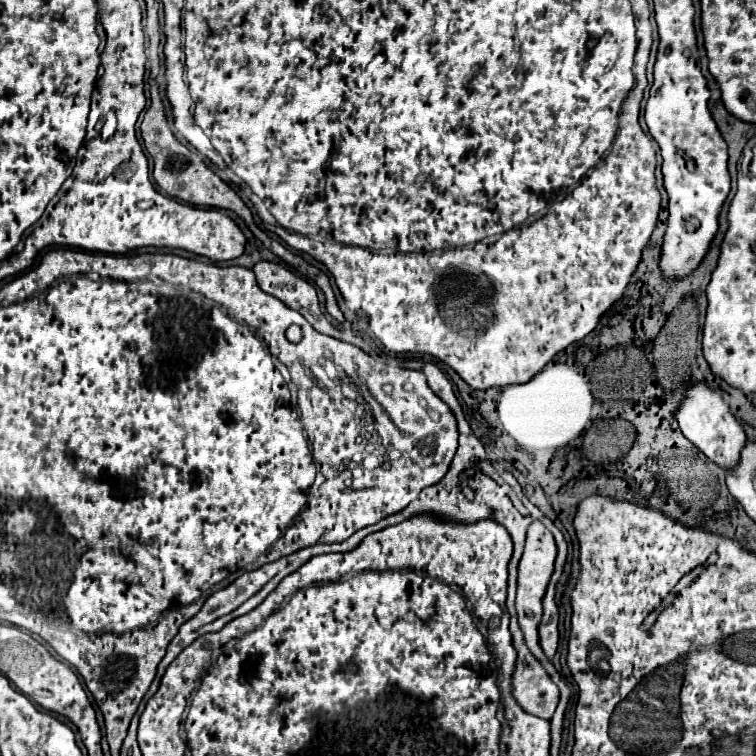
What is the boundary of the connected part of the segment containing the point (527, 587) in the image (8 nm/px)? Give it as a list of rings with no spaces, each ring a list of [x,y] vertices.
[[[534,521],[530,527],[528,527],[528,535],[526,535],[526,547],[524,547],[524,555],[520,559],[520,565],[518,565],[518,595],[516,595],[516,609],[518,609],[518,621],[520,621],[520,627],[524,631],[524,637],[526,637],[526,643],[530,647],[530,651],[536,655],[536,659],[544,665],[544,669],[548,671],[548,675],[552,677],[552,681],[560,687],[560,705],[556,711],[560,711],[560,715],[564,715],[566,711],[566,705],[568,705],[568,699],[570,699],[570,687],[566,685],[566,681],[562,679],[562,675],[556,671],[556,667],[552,665],[552,661],[544,655],[542,647],[540,647],[540,615],[544,613],[544,607],[542,607],[542,599],[544,599],[544,591],[550,583],[550,577],[554,573],[554,561],[556,561],[556,543],[554,543],[554,537],[552,533],[540,523],[540,521]]]

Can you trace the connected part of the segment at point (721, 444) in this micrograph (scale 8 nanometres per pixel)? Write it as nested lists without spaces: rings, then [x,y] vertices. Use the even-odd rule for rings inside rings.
[[[704,383],[692,385],[688,389],[688,395],[682,401],[680,409],[676,411],[676,421],[678,421],[684,437],[690,443],[694,443],[720,469],[732,471],[732,467],[736,467],[736,463],[740,463],[740,451],[744,449],[746,433],[744,433],[742,425],[730,413],[718,387],[708,387]]]

